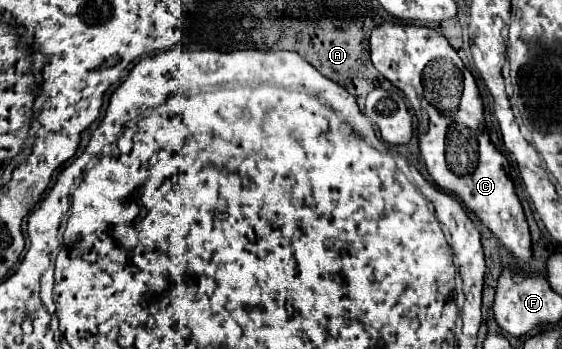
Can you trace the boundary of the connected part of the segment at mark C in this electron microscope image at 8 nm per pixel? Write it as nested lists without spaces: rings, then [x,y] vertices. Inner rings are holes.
[[[384,22],[370,34],[370,56],[374,68],[410,100],[418,118],[420,154],[436,186],[460,198],[516,256],[516,262],[526,268],[532,256],[532,242],[510,165],[484,130],[482,98],[458,52],[434,28]]]

